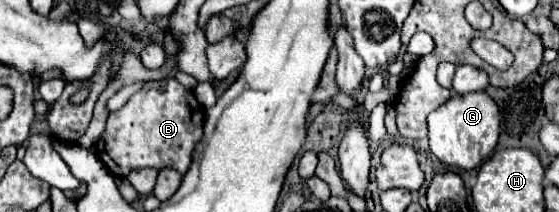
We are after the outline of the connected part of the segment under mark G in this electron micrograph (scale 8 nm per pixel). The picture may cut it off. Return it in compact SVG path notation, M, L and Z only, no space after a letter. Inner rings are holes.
M473 92L465 96L453 96L441 108L429 116L429 144L431 152L445 164L471 170L487 160L499 138L501 116L495 100L487 92Z

